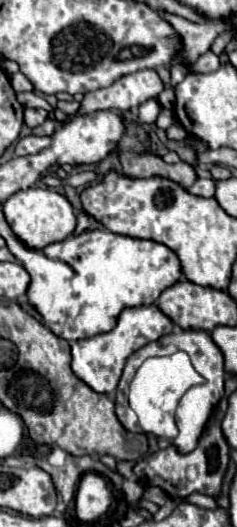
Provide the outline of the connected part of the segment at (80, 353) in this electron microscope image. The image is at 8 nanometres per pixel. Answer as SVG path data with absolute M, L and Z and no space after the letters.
M142 305L142 307L126 307L118 323L112 331L94 335L88 339L78 339L72 341L72 371L76 377L80 377L88 387L92 387L96 393L114 393L118 379L122 375L126 359L140 349L140 345L146 345L148 341L156 341L164 333L172 333L174 323L156 307L156 305Z

